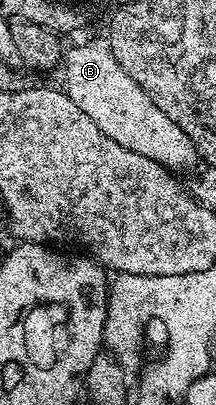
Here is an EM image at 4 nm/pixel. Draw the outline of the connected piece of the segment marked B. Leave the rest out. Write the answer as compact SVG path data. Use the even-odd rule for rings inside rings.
M107 41L84 42L69 49L62 59L63 70L62 86L70 100L74 100L110 140L122 144L122 148L130 148L130 152L138 152L138 156L146 156L177 171L188 170L198 162L196 149L186 132L182 132L182 128L178 128L178 124L174 124L174 120L170 120L170 116L166 116L166 112L162 112L151 96L124 71L122 64L114 60L114 52Z

